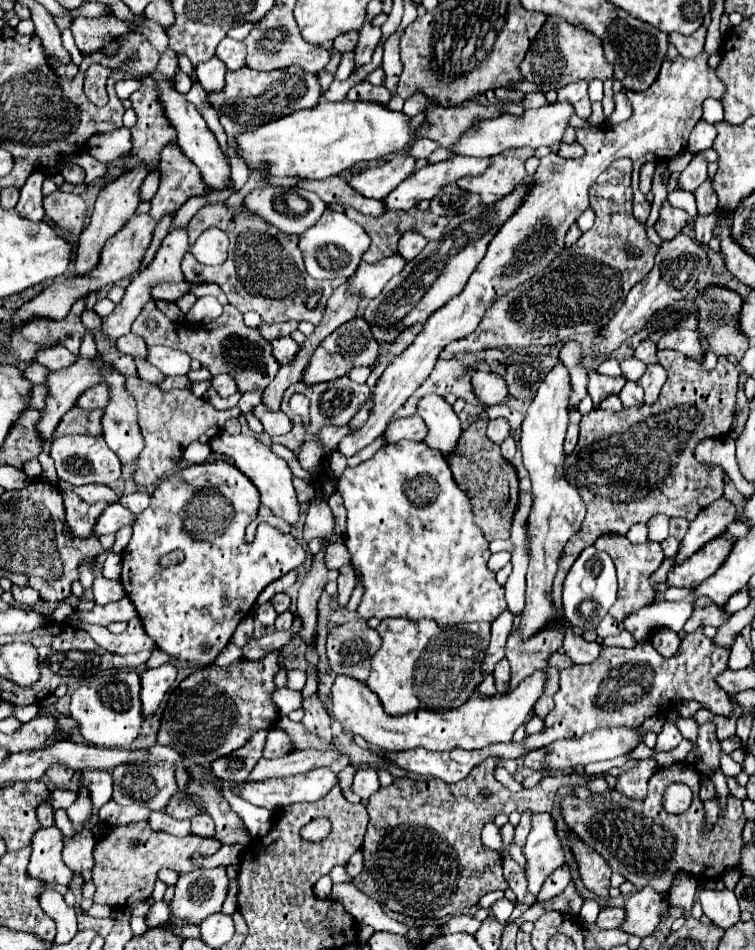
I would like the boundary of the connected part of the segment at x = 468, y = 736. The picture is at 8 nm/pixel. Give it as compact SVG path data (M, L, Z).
M544 670L536 672L508 694L500 694L494 698L472 696L472 700L466 700L456 710L416 710L402 716L390 716L384 712L384 708L380 708L380 700L376 700L376 696L372 696L372 692L368 692L362 682L336 676L336 682L332 686L332 700L334 716L342 724L344 732L362 736L374 748L380 748L384 752L404 752L420 746L432 752L450 752L454 748L480 750L490 744L510 742L516 728L524 724L524 718L530 714L534 702L540 698L540 688L544 688Z

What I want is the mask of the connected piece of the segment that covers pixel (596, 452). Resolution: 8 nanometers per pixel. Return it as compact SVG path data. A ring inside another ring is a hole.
M658 350L658 360L668 372L660 398L650 406L624 408L620 412L600 408L588 412L586 426L580 424L576 450L564 460L564 474L580 488L588 514L582 532L572 536L560 556L552 588L552 600L560 612L564 576L572 560L586 546L592 546L596 538L608 532L626 534L632 524L646 524L656 514L692 522L700 508L708 506L716 496L722 496L724 476L720 468L700 464L694 458L694 448L704 438L728 434L738 390L738 370L726 356L718 358L714 370L702 368L676 350Z

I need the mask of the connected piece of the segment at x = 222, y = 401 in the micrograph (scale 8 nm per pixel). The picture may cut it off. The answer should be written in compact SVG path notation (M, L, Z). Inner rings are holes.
M210 388L205 393L204 398L208 400L208 402L210 402L210 404L212 404L216 409L226 410L234 406L237 406L241 396L242 393L238 391L237 393L228 398L222 398L217 394L217 392L214 389Z

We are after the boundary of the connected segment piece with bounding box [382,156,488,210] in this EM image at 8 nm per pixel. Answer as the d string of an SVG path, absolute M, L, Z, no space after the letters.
M456 156L452 160L444 160L432 166L420 168L416 174L408 176L404 182L400 182L382 202L386 210L410 210L420 200L430 200L440 192L440 188L448 182L454 184L454 180L468 176L468 174L480 174L488 168L488 160L476 160L470 156Z

